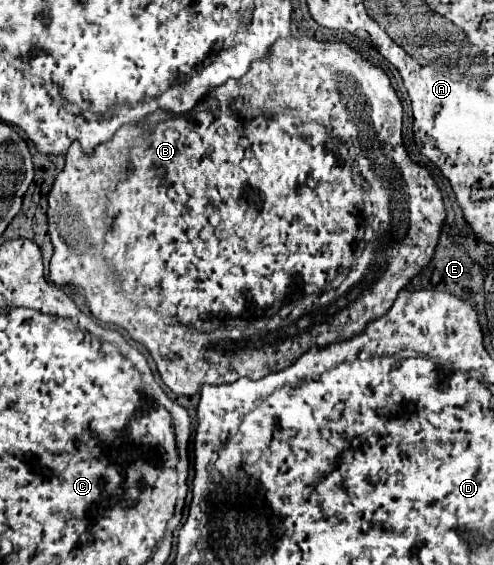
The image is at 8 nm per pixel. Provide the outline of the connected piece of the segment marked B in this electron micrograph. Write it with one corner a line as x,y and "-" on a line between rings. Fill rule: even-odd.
289,36
277,40
267,60
251,64
251,70
241,78
231,80
231,102
207,110
203,102
187,114
167,114
155,110
143,118
143,130
123,146
131,154
131,170
119,182
119,162
115,162
113,138
99,144
93,154
83,154
81,144
73,142
65,154
65,166
55,176
53,188
47,192
47,220
53,242
51,280
59,286
71,284
81,290
91,314
111,326
127,330
127,334
143,344
157,364
157,372
165,386
175,394
193,396
203,384
227,384
241,376
259,380
271,372
279,372
301,358
311,346
327,346
341,342
365,328
367,322
387,312
399,290
431,262
441,228
445,224
445,204
441,190
425,166
415,164
403,146
401,102
387,74
363,60
345,42
319,42
309,36
-
243,314
247,314
247,354
243,354

